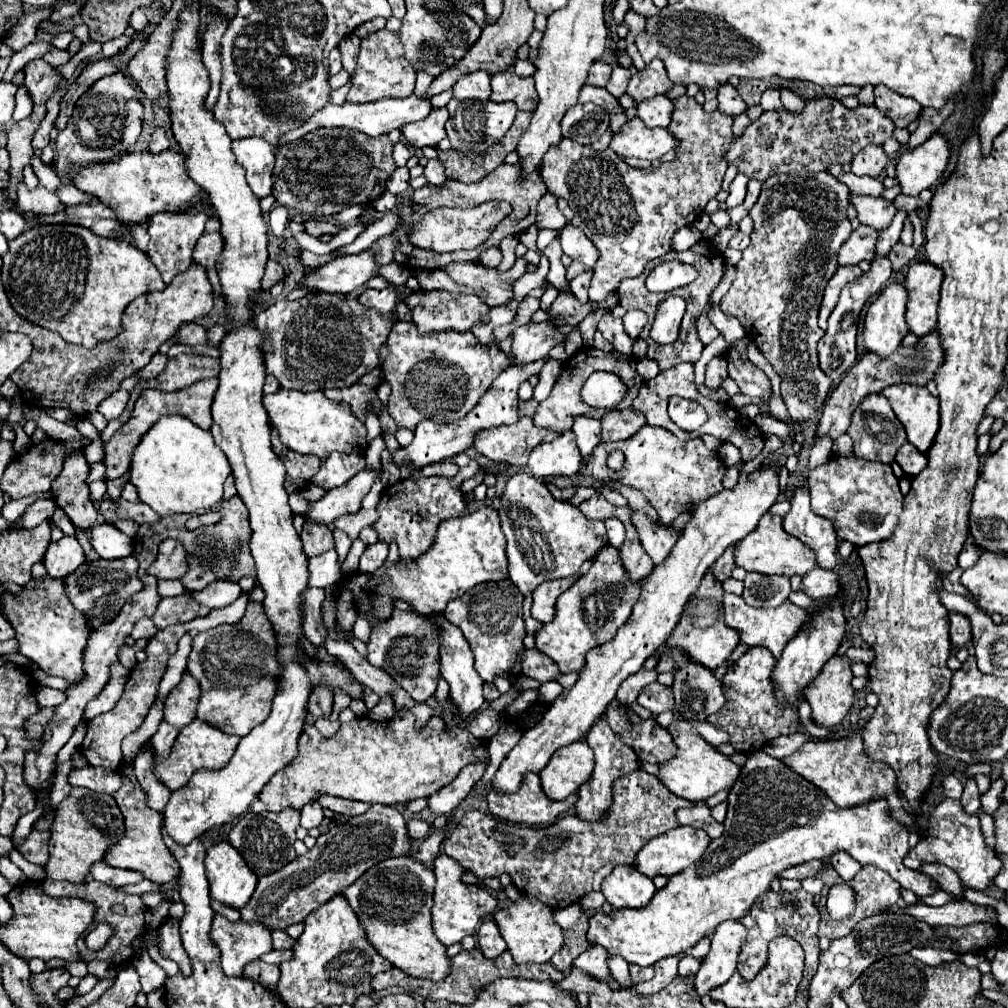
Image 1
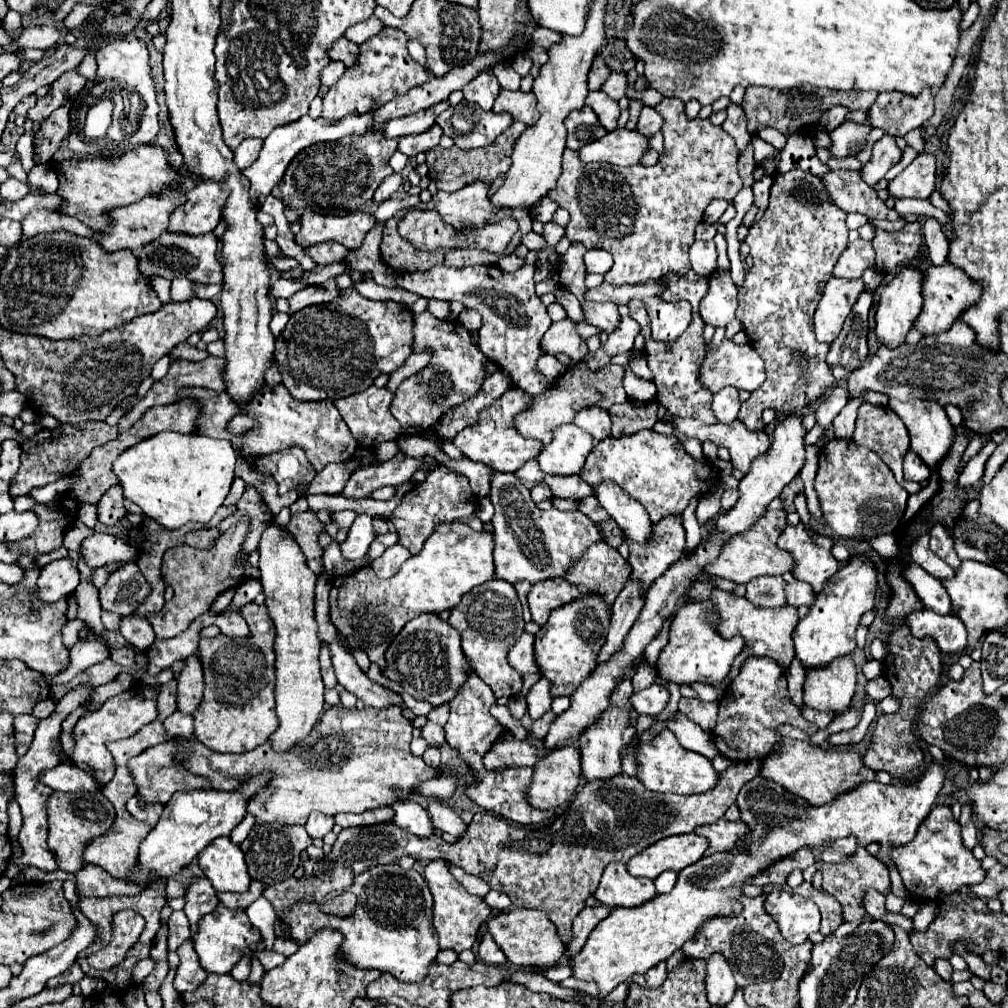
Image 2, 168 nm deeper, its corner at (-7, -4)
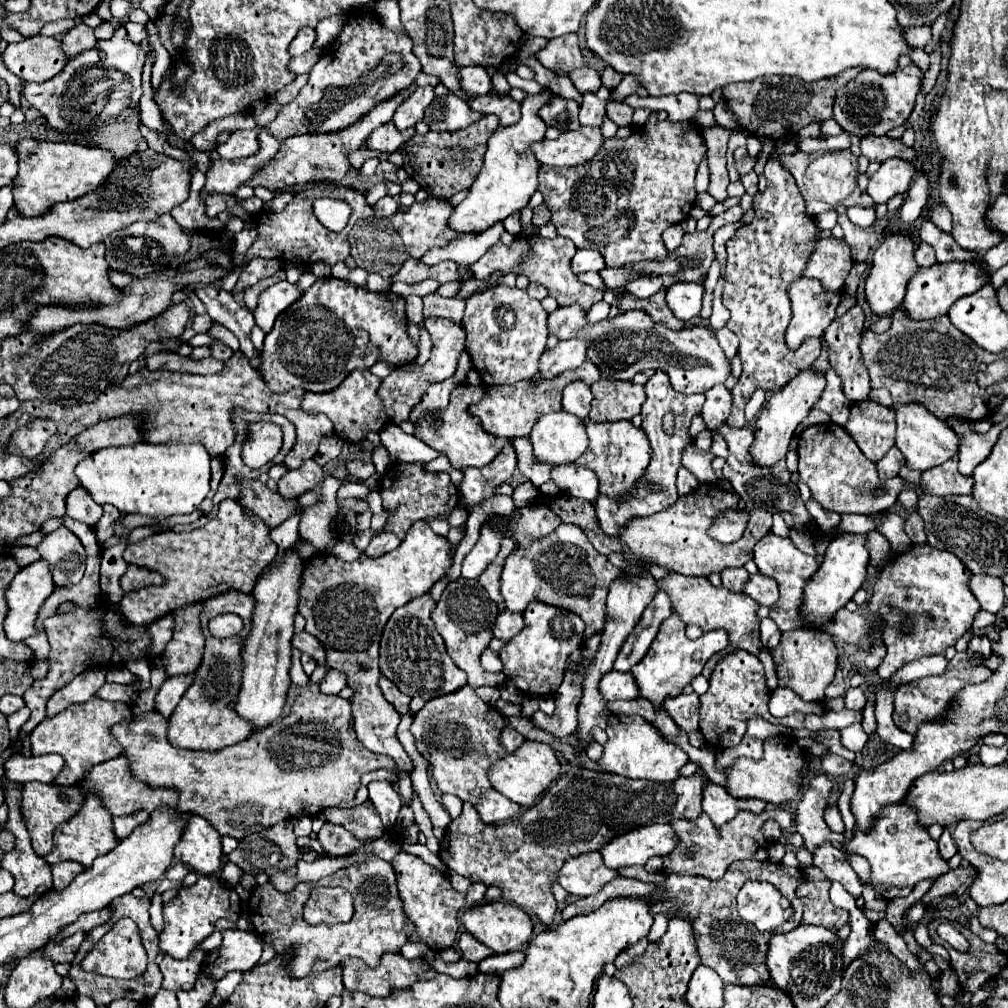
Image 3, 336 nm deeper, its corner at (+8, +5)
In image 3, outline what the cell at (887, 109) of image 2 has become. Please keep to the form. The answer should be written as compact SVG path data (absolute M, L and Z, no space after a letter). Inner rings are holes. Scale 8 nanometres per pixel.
M900 57L900 71L892 75L880 75L876 71L860 71L854 81L850 81L844 89L836 93L834 103L834 119L844 127L844 131L864 137L868 133L886 135L890 129L900 127L910 117L916 93L920 87L922 73L916 69L910 57Z

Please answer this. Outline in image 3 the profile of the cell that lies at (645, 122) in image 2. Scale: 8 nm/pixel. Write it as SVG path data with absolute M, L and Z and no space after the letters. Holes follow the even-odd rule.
M608 101L606 105L606 115L618 125L618 127L628 127L632 125L632 113L634 109L626 103L616 103L616 101Z

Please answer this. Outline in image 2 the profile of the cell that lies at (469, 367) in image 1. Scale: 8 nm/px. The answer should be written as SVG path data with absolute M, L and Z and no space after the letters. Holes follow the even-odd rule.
M425 310L423 314L415 316L413 332L415 332L413 350L433 348L435 354L425 370L405 378L399 384L395 398L391 402L391 414L397 418L407 436L421 434L425 428L431 428L453 406L463 402L463 398L471 398L473 394L477 394L485 378L483 352L471 344L469 330L465 330L459 320L443 322Z

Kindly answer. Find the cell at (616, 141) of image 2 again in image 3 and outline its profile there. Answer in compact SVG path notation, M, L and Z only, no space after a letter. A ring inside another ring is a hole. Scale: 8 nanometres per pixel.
M580 127L576 131L562 133L556 141L544 139L542 143L534 143L532 151L544 165L574 167L590 161L596 151L600 151L600 145L604 145L600 127Z

